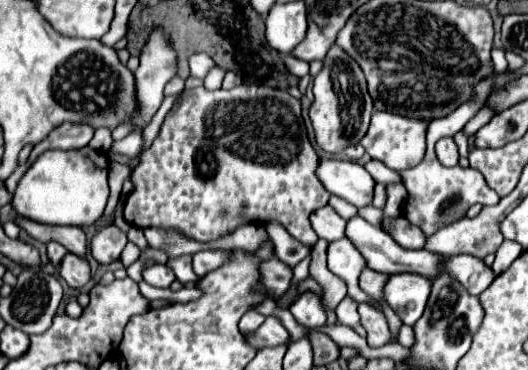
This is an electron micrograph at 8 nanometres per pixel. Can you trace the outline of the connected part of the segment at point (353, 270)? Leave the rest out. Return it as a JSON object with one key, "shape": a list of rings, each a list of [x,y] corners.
{"shape":[[[347,238],[329,242],[329,246],[327,246],[327,268],[335,276],[339,276],[347,282],[347,286],[349,286],[347,296],[359,304],[367,302],[381,310],[380,305],[357,286],[357,278],[359,278],[359,272],[363,270],[363,266],[365,266],[363,256],[355,250],[355,246]]]}

